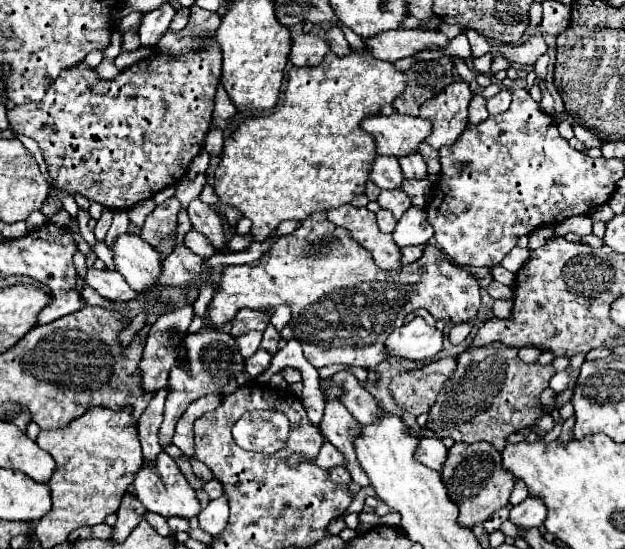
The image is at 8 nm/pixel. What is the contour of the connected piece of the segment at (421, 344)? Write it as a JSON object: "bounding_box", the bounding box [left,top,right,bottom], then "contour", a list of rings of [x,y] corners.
{"bounding_box":[387,316,445,360],"contour":[[[417,316],[387,338],[387,352],[409,360],[429,360],[443,348],[443,340],[445,334],[441,330],[429,326],[421,316]]]}

